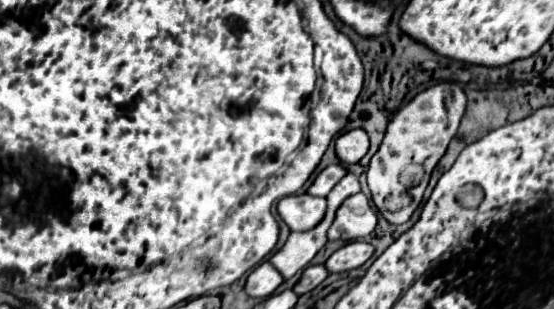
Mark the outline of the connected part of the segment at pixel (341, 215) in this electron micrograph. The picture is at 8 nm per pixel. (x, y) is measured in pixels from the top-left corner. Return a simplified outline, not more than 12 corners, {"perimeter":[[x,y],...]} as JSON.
{"perimeter":[[364,193],[348,197],[328,239],[354,241],[376,229]]}

